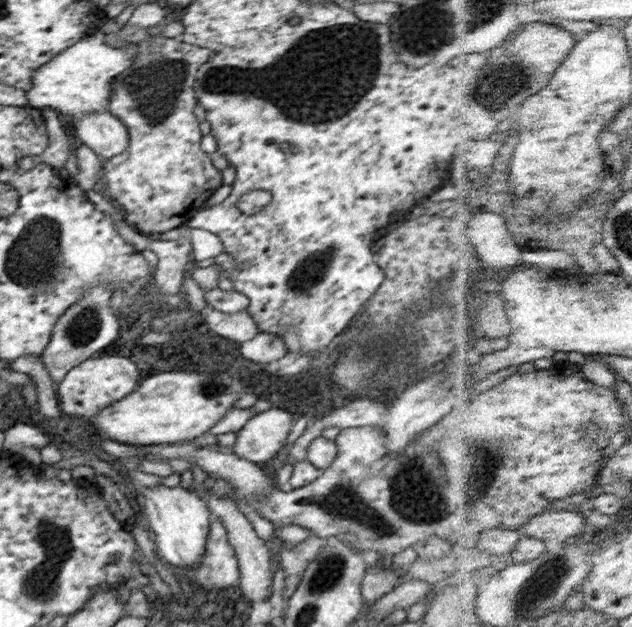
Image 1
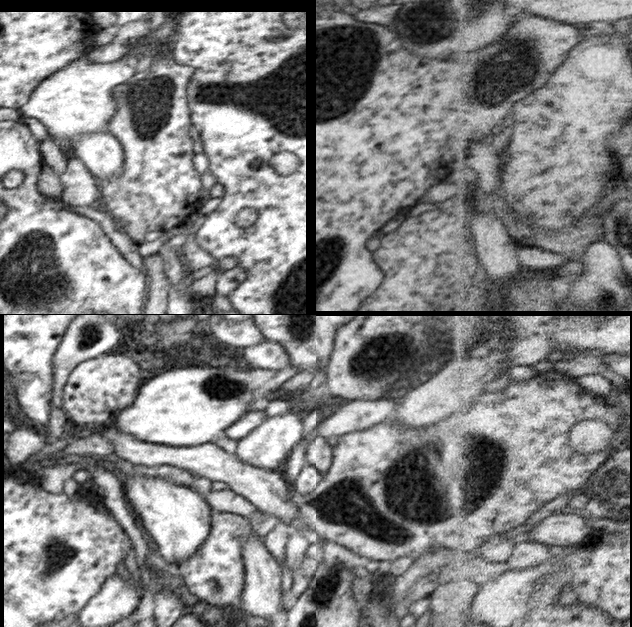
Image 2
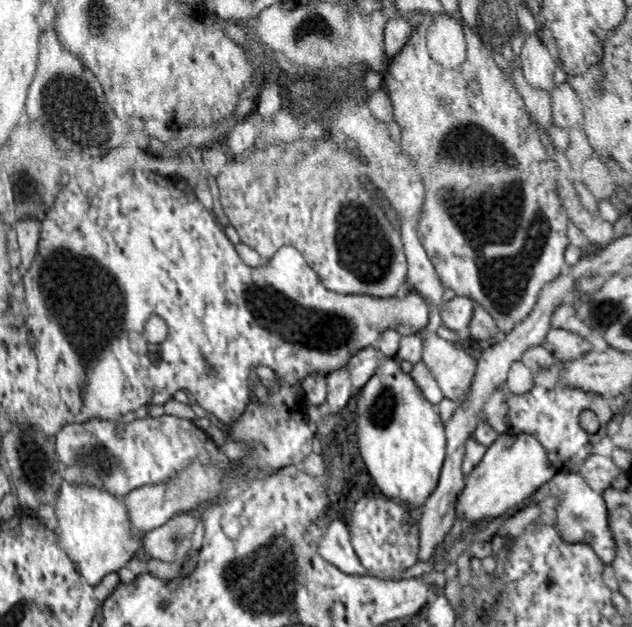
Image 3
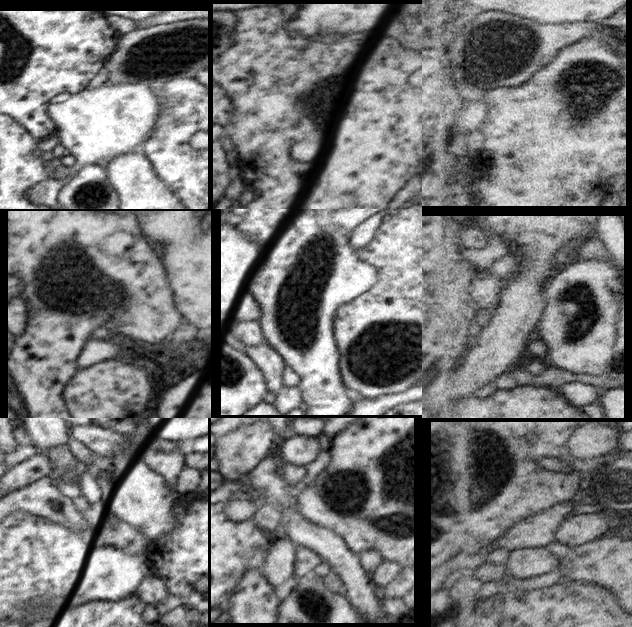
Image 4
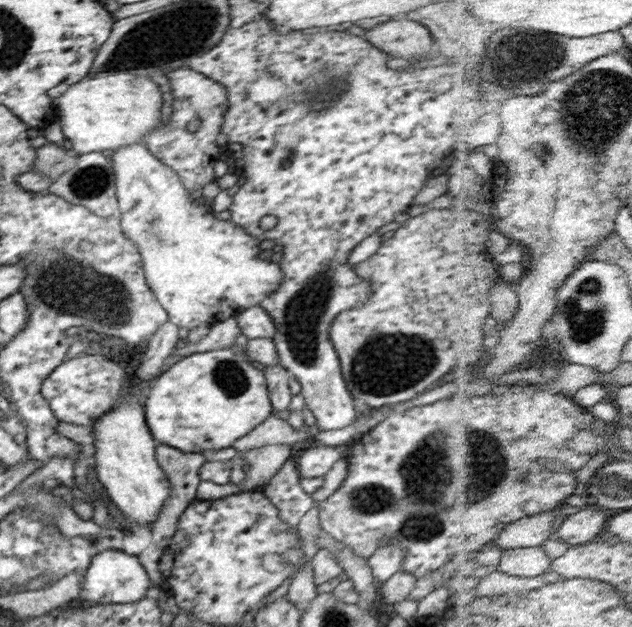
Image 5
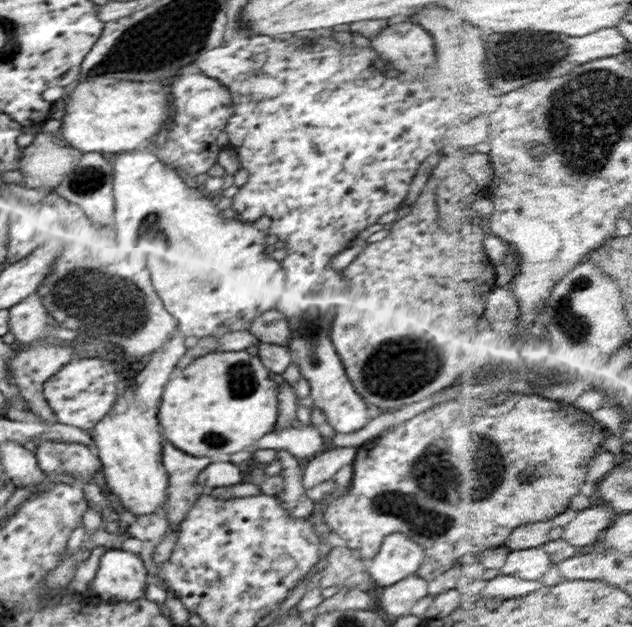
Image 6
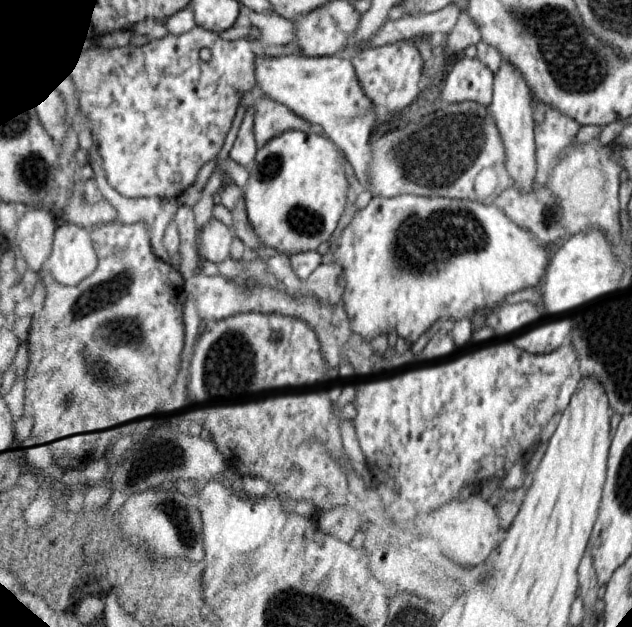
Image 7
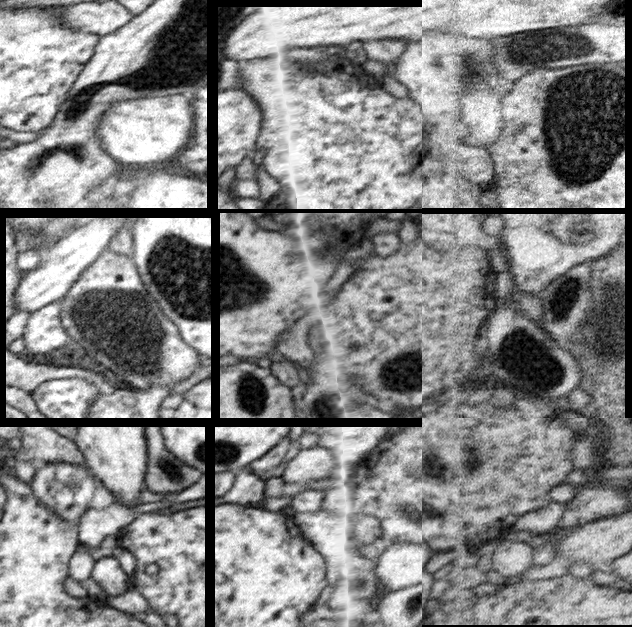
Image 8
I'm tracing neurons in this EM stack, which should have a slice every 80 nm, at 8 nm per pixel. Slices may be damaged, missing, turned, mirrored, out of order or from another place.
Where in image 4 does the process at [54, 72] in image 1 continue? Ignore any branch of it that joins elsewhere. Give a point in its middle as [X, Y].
[96, 124]

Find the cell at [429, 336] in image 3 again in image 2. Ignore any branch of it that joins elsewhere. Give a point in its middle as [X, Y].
[266, 445]

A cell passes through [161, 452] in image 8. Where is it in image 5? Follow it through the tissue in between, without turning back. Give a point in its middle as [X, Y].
[183, 469]

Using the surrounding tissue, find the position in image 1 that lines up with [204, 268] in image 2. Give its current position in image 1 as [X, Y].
[214, 256]

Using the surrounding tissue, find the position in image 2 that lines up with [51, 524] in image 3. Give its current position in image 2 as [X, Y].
[89, 66]

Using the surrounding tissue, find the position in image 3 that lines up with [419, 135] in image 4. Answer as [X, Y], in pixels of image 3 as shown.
[146, 192]

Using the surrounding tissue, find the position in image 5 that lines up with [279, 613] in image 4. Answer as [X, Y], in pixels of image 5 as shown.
[294, 621]

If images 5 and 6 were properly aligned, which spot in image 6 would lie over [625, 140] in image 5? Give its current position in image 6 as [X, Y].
[619, 138]

